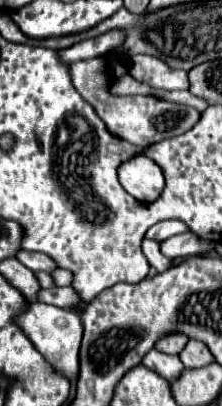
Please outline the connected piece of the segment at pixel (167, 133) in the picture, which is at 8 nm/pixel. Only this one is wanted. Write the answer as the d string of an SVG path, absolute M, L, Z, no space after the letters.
M90 59L90 61L78 61L70 65L70 79L78 93L94 107L98 117L110 125L110 133L126 139L128 143L136 147L148 147L150 143L158 143L162 139L170 139L174 135L186 133L194 123L200 119L200 113L192 107L170 103L156 97L144 97L144 95L128 95L128 97L112 97L108 93L108 79L104 77L104 61Z

